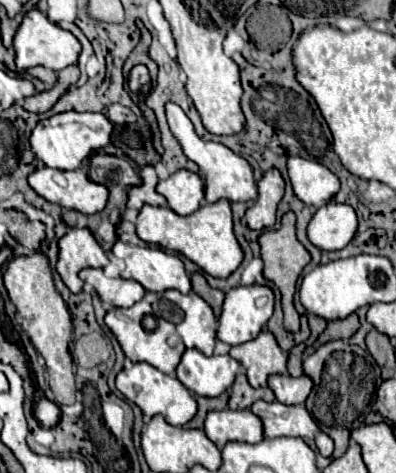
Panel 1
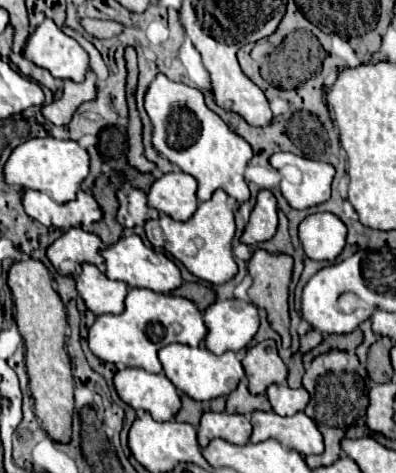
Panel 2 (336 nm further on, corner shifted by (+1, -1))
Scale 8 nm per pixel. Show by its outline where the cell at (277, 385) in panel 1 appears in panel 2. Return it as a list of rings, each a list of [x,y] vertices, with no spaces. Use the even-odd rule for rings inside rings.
[[[287,383],[271,385],[267,389],[267,397],[277,415],[295,415],[309,403],[309,393],[303,387],[291,389]]]

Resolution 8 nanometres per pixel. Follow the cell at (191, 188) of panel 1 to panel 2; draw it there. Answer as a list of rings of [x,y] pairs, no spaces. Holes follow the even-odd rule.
[[[171,171],[161,175],[149,189],[149,207],[163,211],[175,221],[187,221],[197,209],[197,181],[183,173]]]

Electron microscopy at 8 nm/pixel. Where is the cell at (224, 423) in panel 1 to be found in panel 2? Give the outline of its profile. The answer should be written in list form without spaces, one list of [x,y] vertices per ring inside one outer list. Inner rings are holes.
[[[203,413],[201,425],[197,429],[199,447],[207,447],[211,439],[225,439],[235,445],[245,445],[251,437],[251,423],[247,415],[229,413]]]

